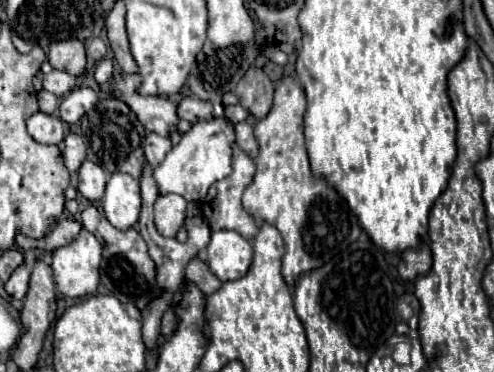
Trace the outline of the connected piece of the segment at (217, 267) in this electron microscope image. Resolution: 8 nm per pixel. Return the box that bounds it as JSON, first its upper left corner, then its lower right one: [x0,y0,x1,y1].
[207,231,253,281]

